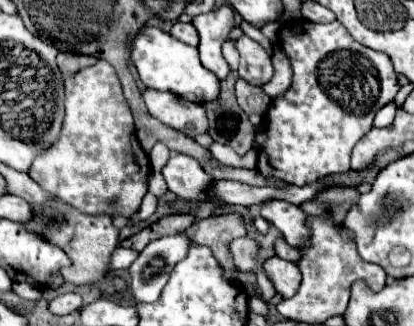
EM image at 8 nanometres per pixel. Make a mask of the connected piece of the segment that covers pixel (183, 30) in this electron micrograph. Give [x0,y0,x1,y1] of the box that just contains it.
[170,23,198,47]

